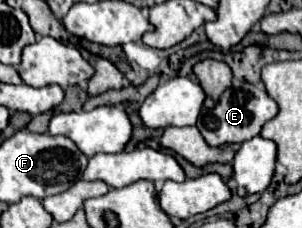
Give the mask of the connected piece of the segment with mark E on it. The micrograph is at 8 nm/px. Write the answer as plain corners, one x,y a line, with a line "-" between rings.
243,82
239,88
227,88
211,110
205,110
197,120
197,128
211,146
221,146
227,142
245,142
261,132
261,126
277,116
277,102
261,86

